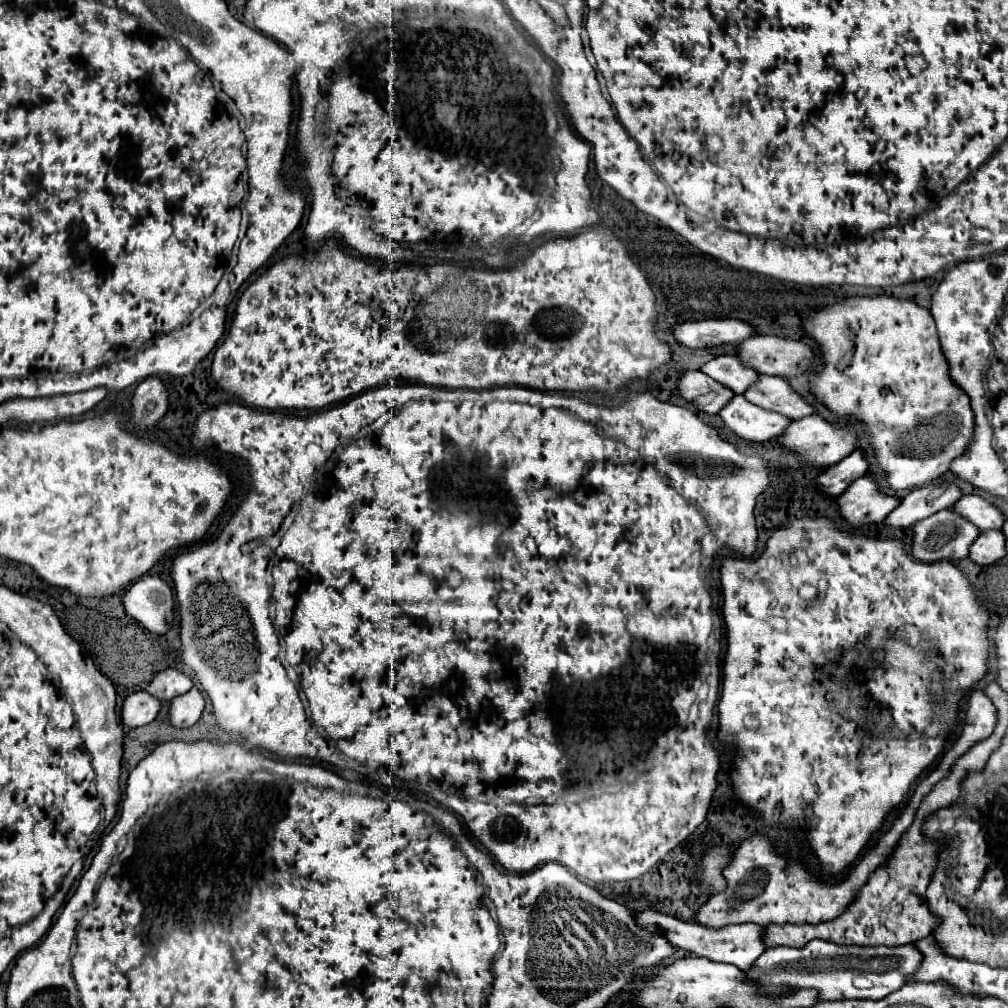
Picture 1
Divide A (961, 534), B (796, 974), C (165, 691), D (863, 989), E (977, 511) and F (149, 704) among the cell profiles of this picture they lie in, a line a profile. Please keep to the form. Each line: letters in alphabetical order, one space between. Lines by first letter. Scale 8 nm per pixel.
A
B D
C
E
F

